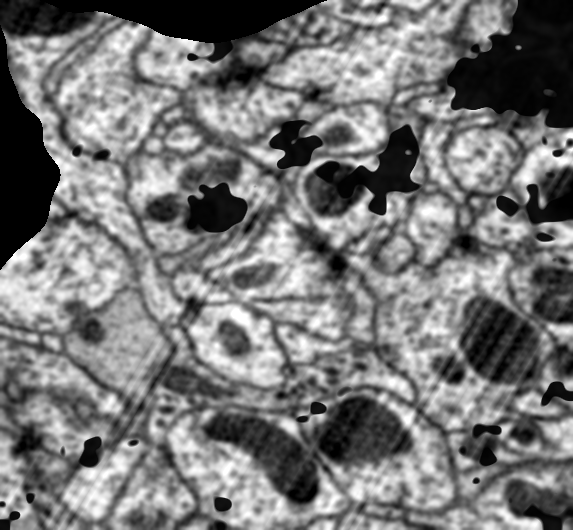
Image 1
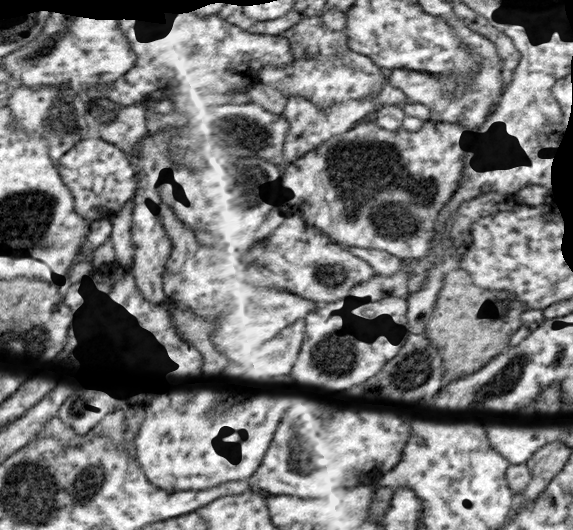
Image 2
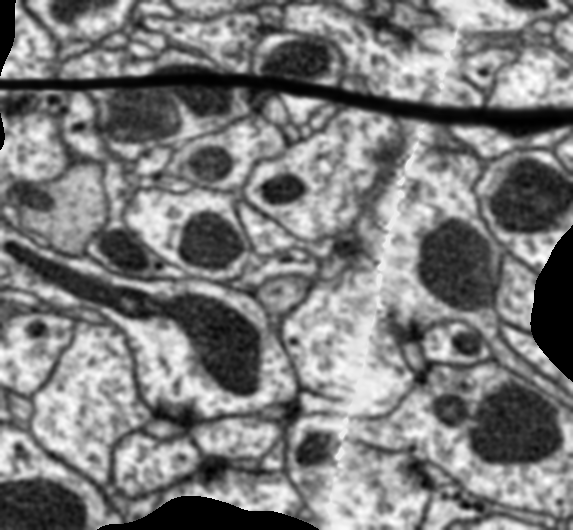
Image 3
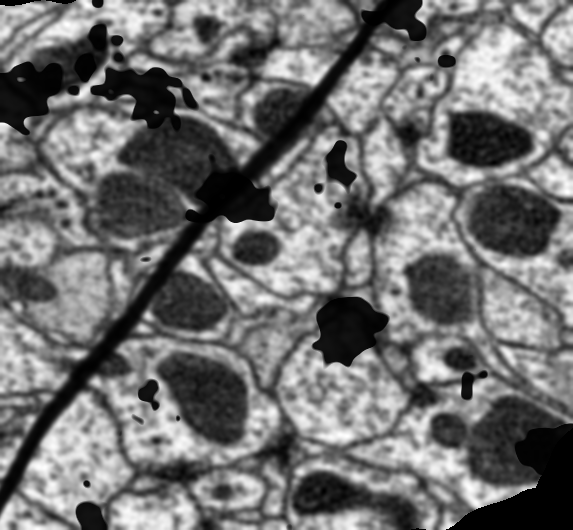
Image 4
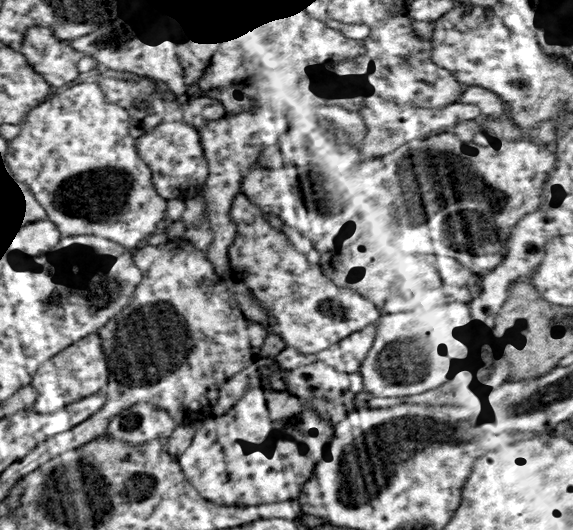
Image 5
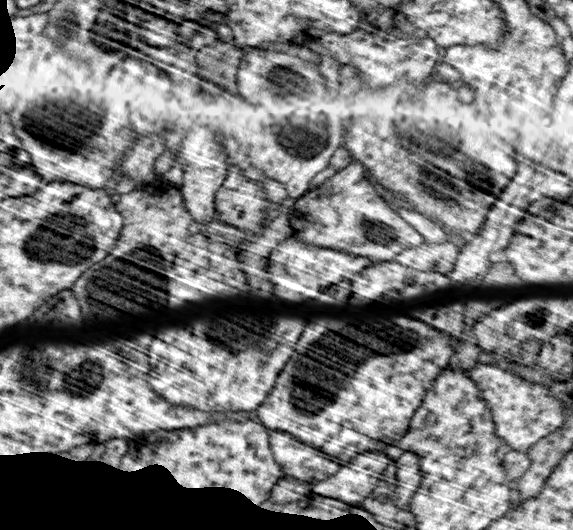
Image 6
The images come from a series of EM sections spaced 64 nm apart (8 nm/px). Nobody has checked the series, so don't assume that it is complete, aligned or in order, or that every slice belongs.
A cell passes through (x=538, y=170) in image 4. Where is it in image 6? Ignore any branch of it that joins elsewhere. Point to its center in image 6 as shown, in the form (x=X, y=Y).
(x=16, y=182)

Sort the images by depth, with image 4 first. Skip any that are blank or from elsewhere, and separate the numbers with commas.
4, 3, 5, 2, 6, 1

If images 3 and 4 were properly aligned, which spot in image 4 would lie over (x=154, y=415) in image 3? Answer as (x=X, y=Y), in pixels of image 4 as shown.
(x=147, y=473)

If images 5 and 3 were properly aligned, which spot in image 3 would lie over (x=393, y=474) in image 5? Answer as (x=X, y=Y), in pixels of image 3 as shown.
(x=208, y=357)

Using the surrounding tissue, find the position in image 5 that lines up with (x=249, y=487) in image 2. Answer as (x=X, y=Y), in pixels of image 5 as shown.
(x=291, y=512)

